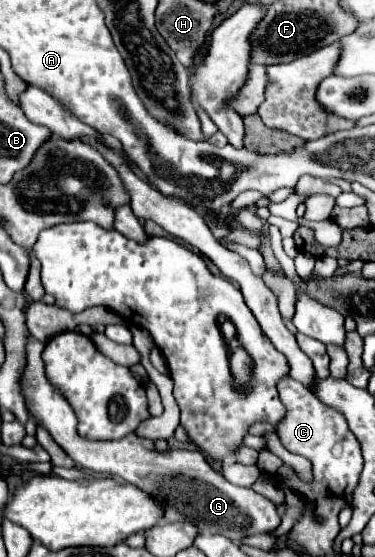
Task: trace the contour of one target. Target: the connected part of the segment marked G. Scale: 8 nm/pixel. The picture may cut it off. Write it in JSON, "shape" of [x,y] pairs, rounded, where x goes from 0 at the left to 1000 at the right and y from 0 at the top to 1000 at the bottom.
{"shape":[[[69,600],[69,661],[59,668],[59,707],[69,718],[69,732],[75,740],[101,754],[101,761],[112,768],[123,768],[133,776],[133,783],[144,786],[149,797],[160,797],[171,804],[171,811],[187,815],[187,822],[224,844],[245,844],[245,847],[267,847],[267,851],[293,851],[293,855],[320,855],[325,862],[336,862],[341,869],[368,873],[373,880],[384,880],[389,887],[400,887],[437,916],[432,934],[443,937],[507,937],[517,944],[528,944],[533,955],[549,959],[592,959],[613,969],[640,969],[651,962],[672,962],[672,959],[709,959],[720,952],[731,952],[747,941],[747,926],[741,916],[731,908],[725,898],[704,894],[699,887],[683,887],[672,876],[645,876],[629,873],[619,865],[608,865],[597,858],[592,847],[571,844],[549,819],[533,808],[443,808],[443,811],[421,811],[411,801],[411,790],[389,790],[379,783],[368,783],[363,776],[320,786],[320,790],[288,790],[288,794],[245,794],[229,790],[208,779],[203,772],[203,747],[197,736],[187,732],[181,718],[165,711],[165,704],[123,679],[123,664],[117,664],[117,646],[112,646],[112,632],[117,632],[117,618],[107,618],[101,610],[91,610],[91,603]]]}

